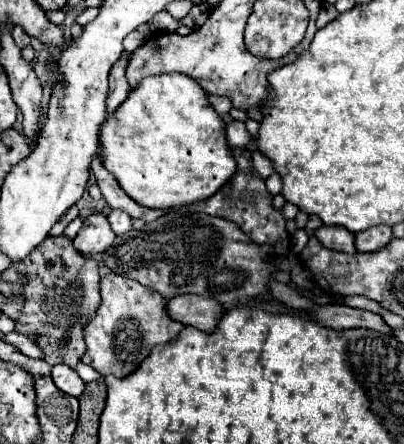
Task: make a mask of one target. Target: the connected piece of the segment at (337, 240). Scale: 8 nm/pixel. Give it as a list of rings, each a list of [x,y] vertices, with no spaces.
[[[319,227],[315,231],[315,237],[319,239],[319,243],[327,249],[333,251],[345,251],[345,253],[357,253],[353,247],[353,233],[347,233],[345,229],[339,227]]]

